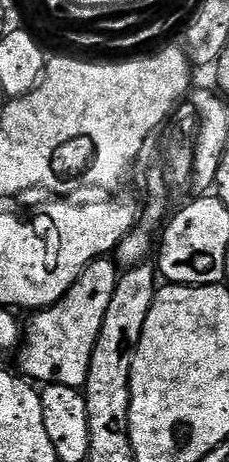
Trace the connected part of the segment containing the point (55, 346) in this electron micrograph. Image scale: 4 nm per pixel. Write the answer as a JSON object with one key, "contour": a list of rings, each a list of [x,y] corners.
{"contour":[[[109,256],[99,257],[76,279],[76,283],[49,309],[39,309],[30,322],[24,325],[24,340],[17,350],[18,365],[31,382],[46,385],[63,385],[82,389],[88,379],[88,367],[92,363],[92,351],[96,339],[100,339],[100,327],[104,327],[104,315],[108,315],[108,303],[112,303],[112,291],[120,270]]]}

